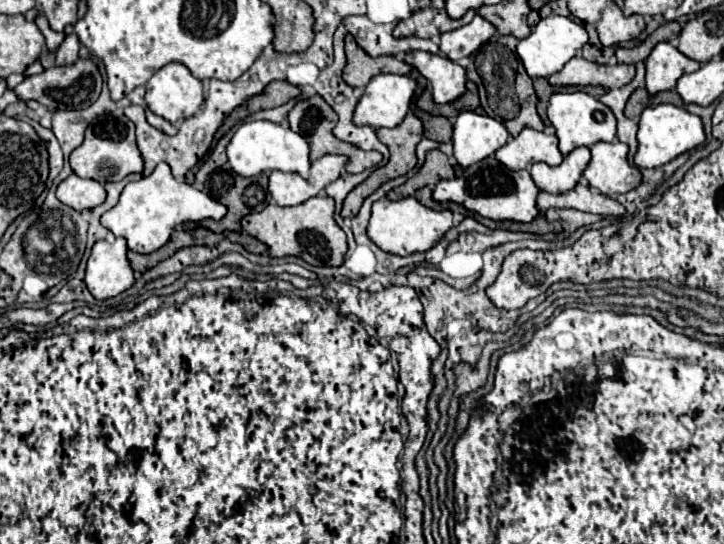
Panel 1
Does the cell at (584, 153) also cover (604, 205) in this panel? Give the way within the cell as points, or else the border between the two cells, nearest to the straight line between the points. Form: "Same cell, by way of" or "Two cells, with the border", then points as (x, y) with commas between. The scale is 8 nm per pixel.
Two cells, with the border (541, 191), (549, 192), (550, 194), (566, 194), (566, 192), (570, 192), (572, 188), (575, 188), (583, 180)

